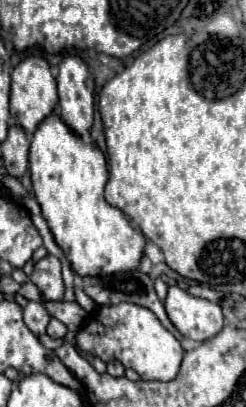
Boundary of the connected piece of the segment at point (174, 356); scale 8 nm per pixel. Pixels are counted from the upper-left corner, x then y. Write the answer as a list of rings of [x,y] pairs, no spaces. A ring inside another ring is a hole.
[[[120,302],[120,306],[100,306],[96,314],[92,312],[86,324],[76,332],[74,344],[92,356],[98,356],[106,364],[118,360],[124,368],[132,368],[140,374],[142,380],[172,380],[184,356],[184,350],[176,336],[168,332],[156,314],[144,306],[132,306],[130,302]]]

